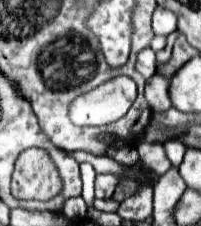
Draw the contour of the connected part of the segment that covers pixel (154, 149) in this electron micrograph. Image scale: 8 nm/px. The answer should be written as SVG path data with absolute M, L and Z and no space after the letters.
M140 143L138 145L138 153L140 153L140 159L150 167L150 169L154 169L158 175L164 175L170 167L172 167L172 163L170 163L170 159L166 157L166 153L164 153L164 147L162 145L158 145L158 143Z

